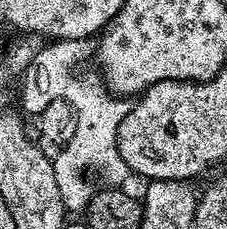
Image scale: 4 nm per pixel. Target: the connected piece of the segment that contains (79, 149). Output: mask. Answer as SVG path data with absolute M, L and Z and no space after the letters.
M64 40L64 47L58 47L56 51L58 73L54 81L50 81L52 91L56 91L56 99L38 117L42 134L70 135L66 148L52 159L56 185L60 185L60 197L70 213L85 212L91 197L96 194L96 187L90 184L86 176L89 171L95 171L106 185L122 185L128 178L126 166L118 152L118 130L131 104L125 98L115 97L99 74L77 73L83 61L89 56L91 58L93 53L94 47L89 40Z

